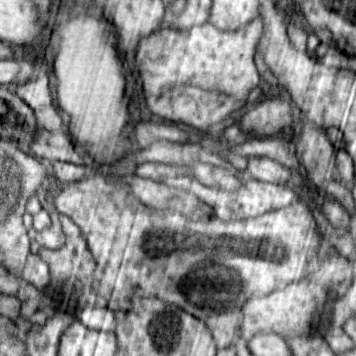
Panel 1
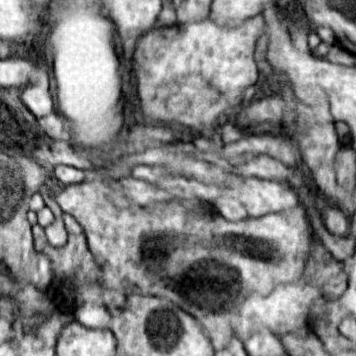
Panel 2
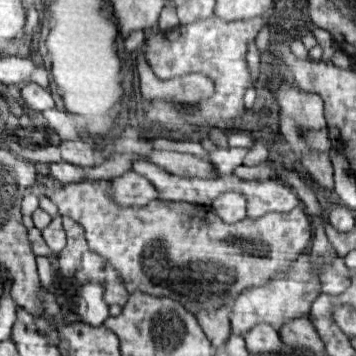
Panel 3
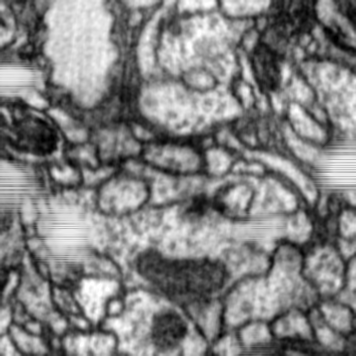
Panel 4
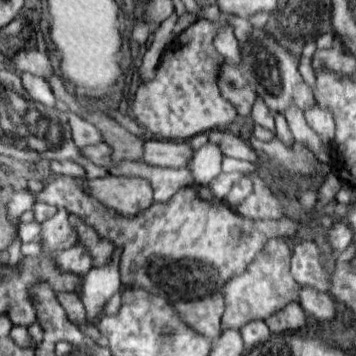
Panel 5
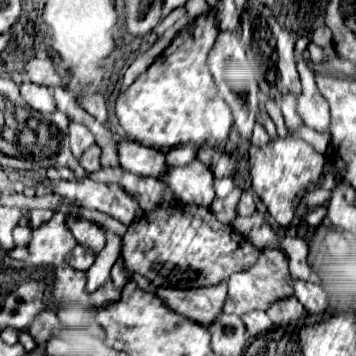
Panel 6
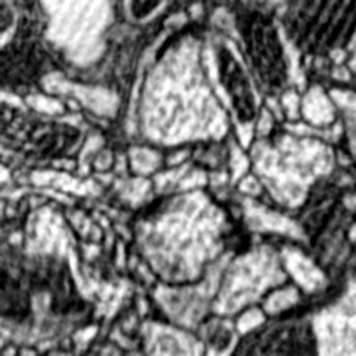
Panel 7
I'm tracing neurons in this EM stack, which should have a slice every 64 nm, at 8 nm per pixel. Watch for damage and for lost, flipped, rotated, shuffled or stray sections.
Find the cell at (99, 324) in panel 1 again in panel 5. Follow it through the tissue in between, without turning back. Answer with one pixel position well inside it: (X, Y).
(100, 285)

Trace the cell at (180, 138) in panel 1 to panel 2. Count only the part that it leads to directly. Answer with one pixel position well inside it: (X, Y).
(140, 139)

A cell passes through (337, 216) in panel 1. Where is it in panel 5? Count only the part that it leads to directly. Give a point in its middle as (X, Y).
(341, 237)

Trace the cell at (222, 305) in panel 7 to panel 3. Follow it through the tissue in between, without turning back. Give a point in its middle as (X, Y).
(290, 294)

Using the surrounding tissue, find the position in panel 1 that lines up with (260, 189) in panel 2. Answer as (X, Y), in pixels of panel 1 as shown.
(259, 190)

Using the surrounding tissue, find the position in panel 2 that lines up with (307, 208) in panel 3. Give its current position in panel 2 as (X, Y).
(306, 212)

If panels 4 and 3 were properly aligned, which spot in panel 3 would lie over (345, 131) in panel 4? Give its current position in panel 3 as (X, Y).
(351, 139)

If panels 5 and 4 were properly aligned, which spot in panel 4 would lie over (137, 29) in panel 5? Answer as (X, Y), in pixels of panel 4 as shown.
(132, 5)

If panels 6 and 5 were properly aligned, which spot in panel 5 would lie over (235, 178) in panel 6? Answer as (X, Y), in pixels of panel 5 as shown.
(236, 159)

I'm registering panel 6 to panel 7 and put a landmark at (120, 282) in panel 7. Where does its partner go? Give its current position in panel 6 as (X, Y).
(111, 281)

